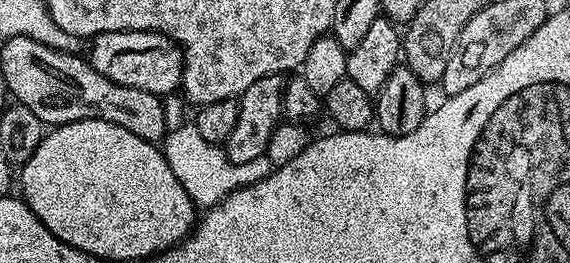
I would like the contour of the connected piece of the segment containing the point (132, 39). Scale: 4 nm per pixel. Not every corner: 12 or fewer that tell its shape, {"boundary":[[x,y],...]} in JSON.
{"boundary":[[155,30],[95,34],[88,61],[128,88],[170,96],[182,47]]}

